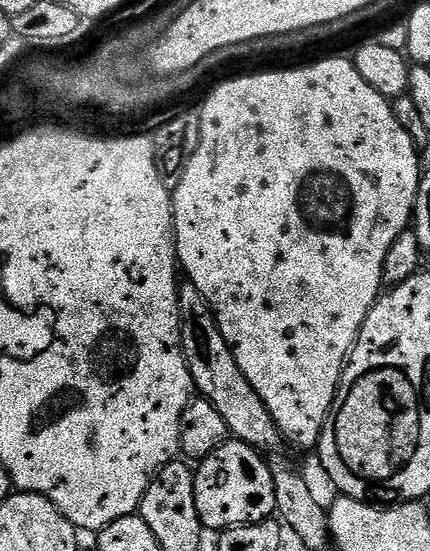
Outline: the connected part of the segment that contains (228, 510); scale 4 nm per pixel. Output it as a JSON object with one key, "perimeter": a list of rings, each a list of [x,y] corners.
{"perimeter":[[[228,441],[222,443],[208,459],[202,460],[195,471],[195,500],[197,513],[208,532],[222,533],[229,527],[240,527],[246,523],[260,523],[276,514],[273,497],[273,477],[266,458],[262,459],[256,448],[247,443]]]}

